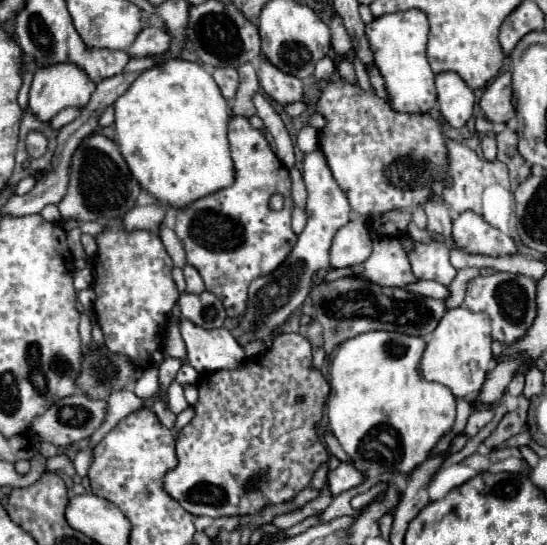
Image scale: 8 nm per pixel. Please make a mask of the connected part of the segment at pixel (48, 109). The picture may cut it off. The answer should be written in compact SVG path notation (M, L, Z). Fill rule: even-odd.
M58 62L58 64L50 64L50 66L36 70L34 82L30 88L30 104L28 106L40 120L50 120L68 106L86 106L90 100L90 94L92 92L90 92L88 74L82 68L78 68L74 62Z

